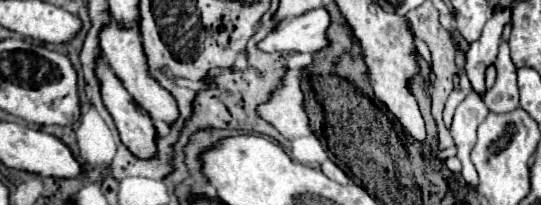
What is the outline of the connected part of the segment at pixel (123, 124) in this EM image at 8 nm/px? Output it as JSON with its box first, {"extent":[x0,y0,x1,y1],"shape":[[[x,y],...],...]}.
{"extent":[94,56,156,158],"shape":[[[96,56],[96,62],[94,62],[94,72],[96,72],[96,78],[100,82],[100,94],[102,94],[102,102],[104,106],[108,108],[110,116],[114,118],[114,124],[120,132],[120,140],[124,142],[124,146],[138,158],[150,158],[154,156],[154,136],[156,136],[156,128],[148,116],[148,112],[144,112],[144,108],[140,108],[136,104],[136,100],[132,100],[132,94],[124,88],[124,84],[120,84],[120,78],[108,68],[108,62],[102,58],[102,56]]]}

